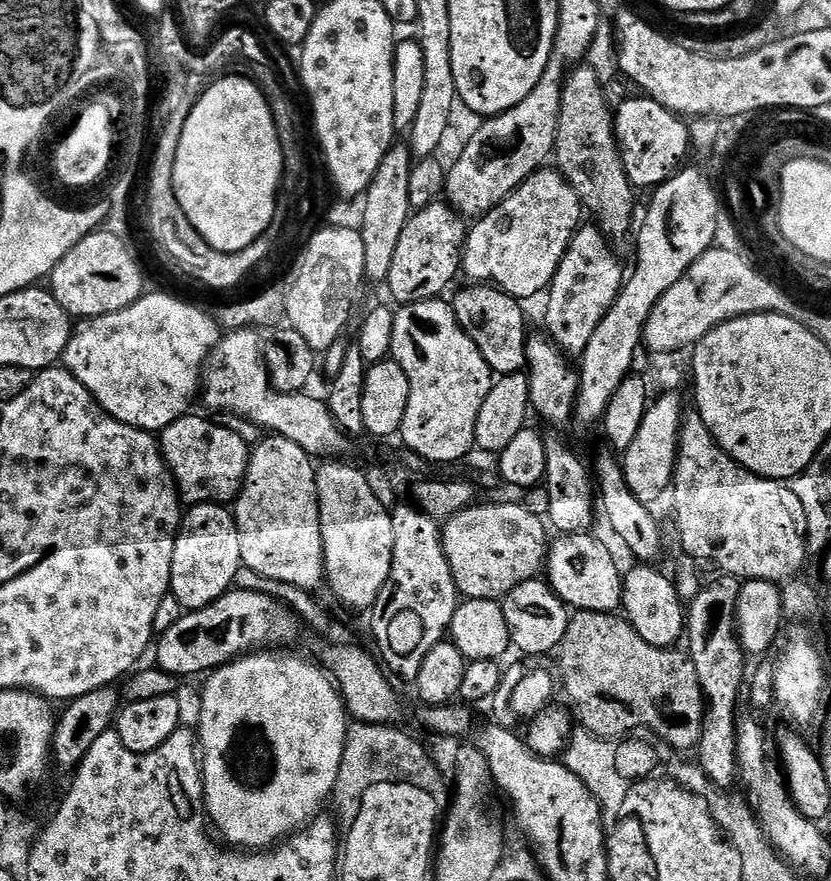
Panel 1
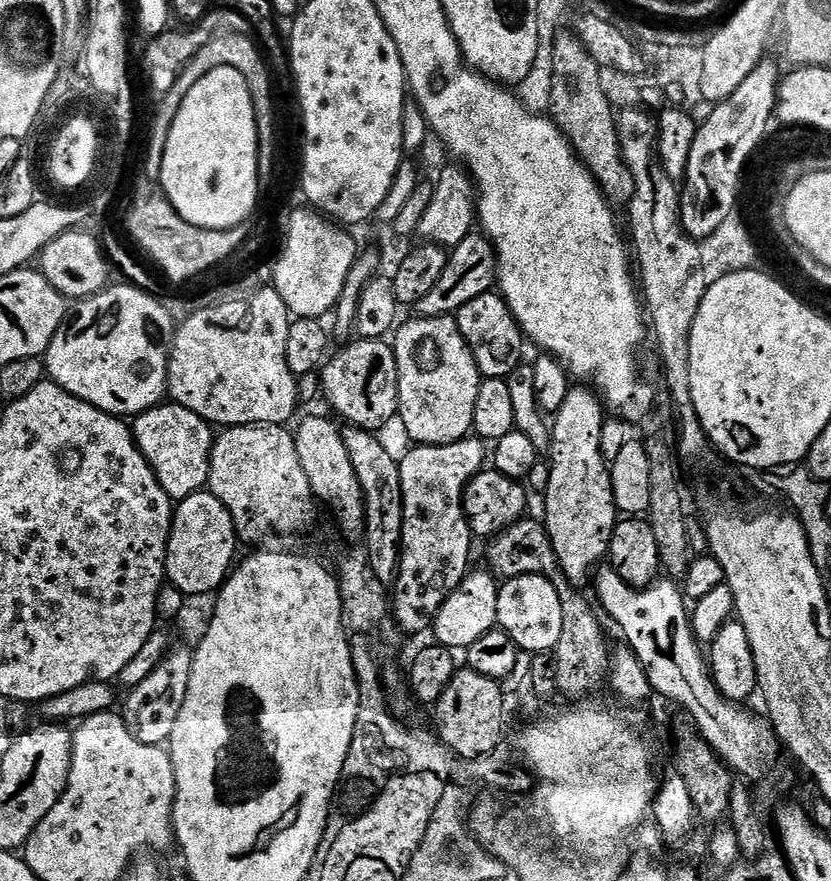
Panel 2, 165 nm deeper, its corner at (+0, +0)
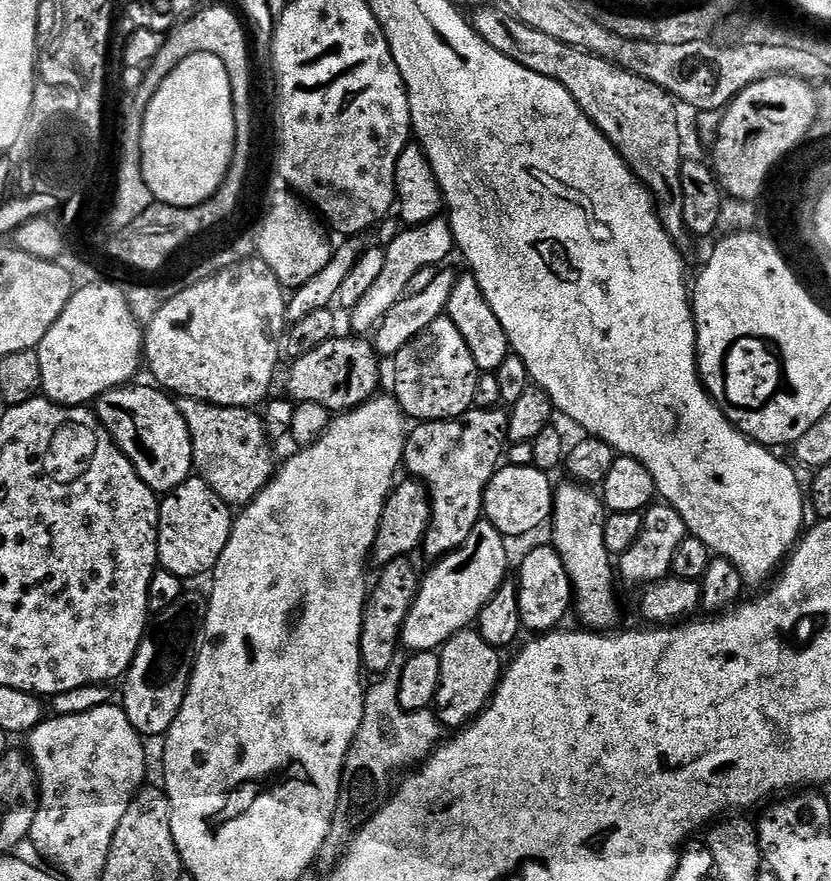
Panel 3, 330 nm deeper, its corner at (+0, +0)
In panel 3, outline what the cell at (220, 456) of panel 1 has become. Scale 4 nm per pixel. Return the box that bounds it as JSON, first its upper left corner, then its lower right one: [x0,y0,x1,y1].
[94,386,193,494]

